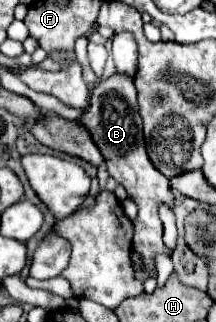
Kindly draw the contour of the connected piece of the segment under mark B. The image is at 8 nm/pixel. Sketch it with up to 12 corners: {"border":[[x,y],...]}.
{"border":[[83,65],[91,131],[109,175],[137,203],[133,245],[155,271],[159,207],[175,205],[147,157],[133,79]]}

